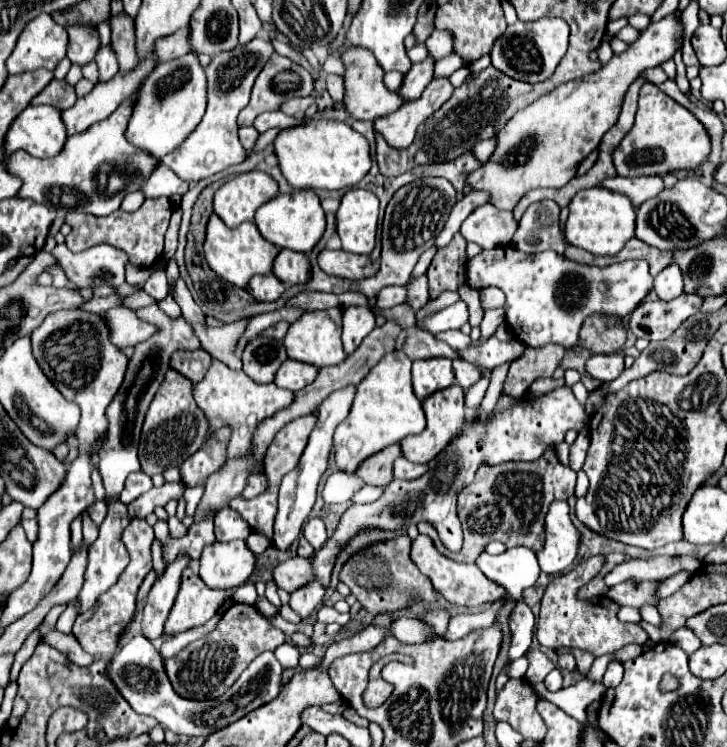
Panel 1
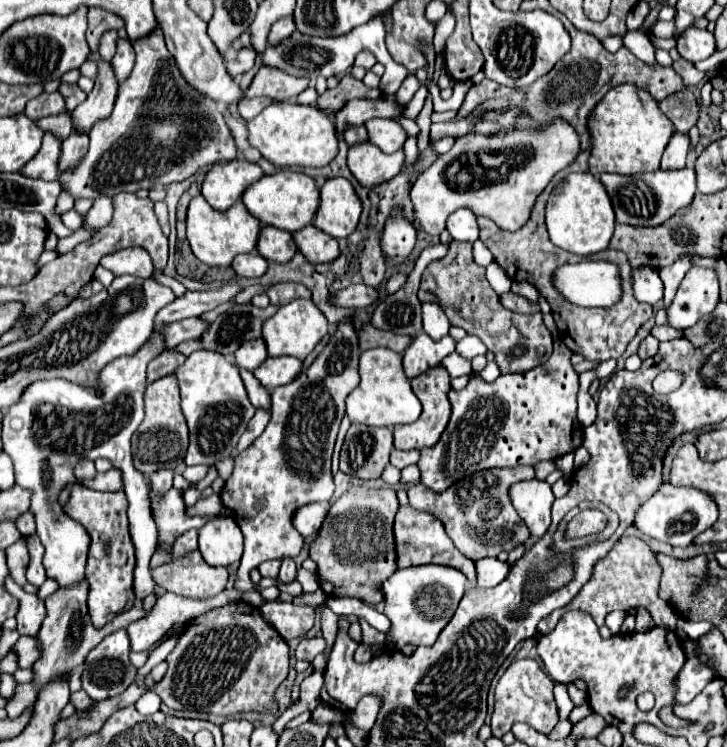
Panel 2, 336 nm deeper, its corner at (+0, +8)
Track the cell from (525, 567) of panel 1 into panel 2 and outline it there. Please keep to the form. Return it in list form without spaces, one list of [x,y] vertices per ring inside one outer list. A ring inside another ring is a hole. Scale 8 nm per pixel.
[[[482,558],[476,562],[478,572],[478,586],[494,588],[498,586],[510,572],[508,562],[500,562],[498,558]]]

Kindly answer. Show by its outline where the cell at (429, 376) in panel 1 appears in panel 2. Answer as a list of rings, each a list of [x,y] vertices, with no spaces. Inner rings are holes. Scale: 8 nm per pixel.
[[[424,332],[416,334],[412,344],[404,352],[404,372],[412,380],[420,374],[424,374],[430,368],[436,368],[442,364],[442,360],[454,352],[454,340],[450,336],[442,340],[432,340]]]

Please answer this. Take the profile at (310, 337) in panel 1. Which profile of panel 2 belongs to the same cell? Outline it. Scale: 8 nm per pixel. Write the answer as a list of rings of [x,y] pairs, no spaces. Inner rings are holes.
[[[292,300],[290,304],[282,306],[272,318],[264,322],[262,336],[268,346],[268,356],[296,356],[304,360],[328,334],[328,320],[326,316],[316,308],[312,300]]]

